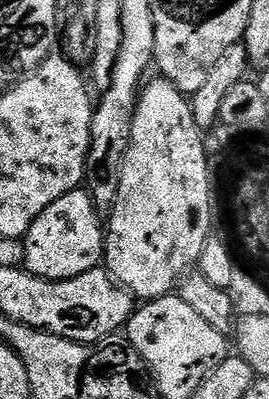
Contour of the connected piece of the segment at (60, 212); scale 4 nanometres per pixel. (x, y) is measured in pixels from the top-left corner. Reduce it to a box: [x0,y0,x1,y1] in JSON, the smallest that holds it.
[22,187,106,280]

